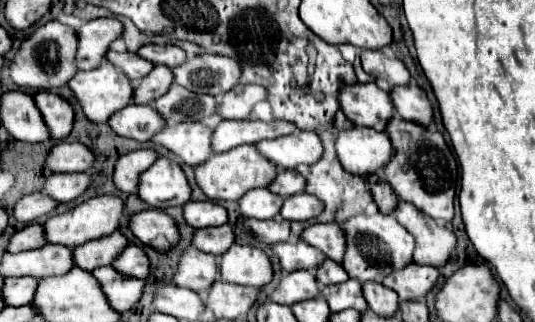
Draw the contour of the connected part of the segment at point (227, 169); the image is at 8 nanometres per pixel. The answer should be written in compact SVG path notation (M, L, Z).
M249 144L237 146L223 154L213 154L207 162L195 168L195 180L211 200L239 200L239 196L247 194L253 188L267 188L267 184L271 184L271 180L275 178L277 170L279 168L271 164L271 160L265 160L261 156L257 144Z

